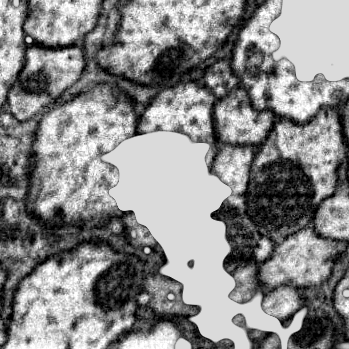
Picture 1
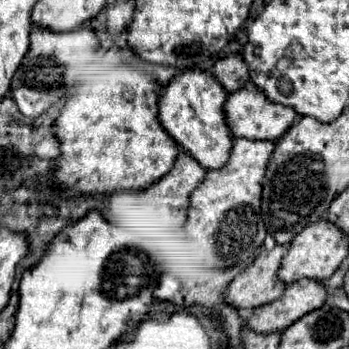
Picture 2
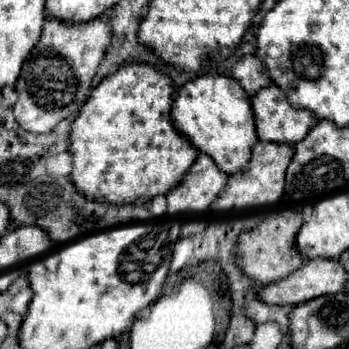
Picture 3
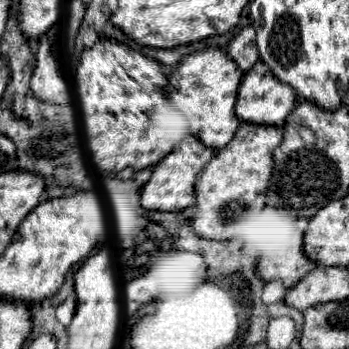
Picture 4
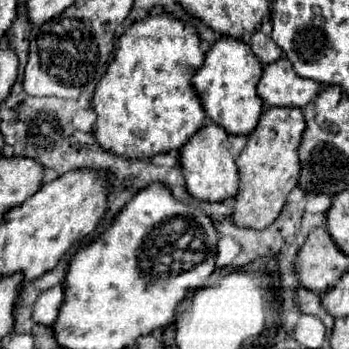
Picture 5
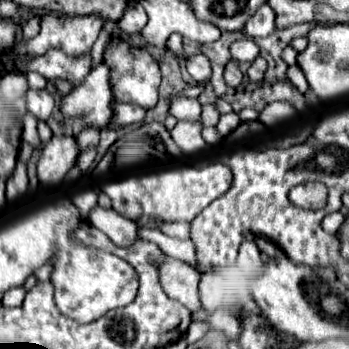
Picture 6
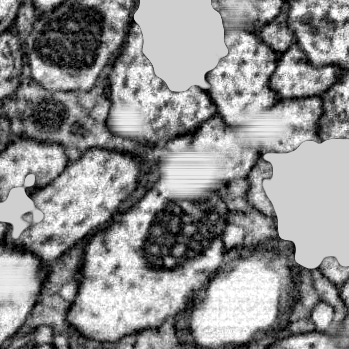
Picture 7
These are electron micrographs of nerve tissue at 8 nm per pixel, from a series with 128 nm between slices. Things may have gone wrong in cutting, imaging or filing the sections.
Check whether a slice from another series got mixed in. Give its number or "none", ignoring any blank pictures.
6

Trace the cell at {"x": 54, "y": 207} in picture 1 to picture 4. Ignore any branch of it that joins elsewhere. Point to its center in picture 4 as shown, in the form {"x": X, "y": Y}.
{"x": 126, "y": 117}

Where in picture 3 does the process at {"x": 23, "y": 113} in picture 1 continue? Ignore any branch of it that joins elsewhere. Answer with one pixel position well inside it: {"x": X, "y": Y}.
{"x": 56, "y": 82}

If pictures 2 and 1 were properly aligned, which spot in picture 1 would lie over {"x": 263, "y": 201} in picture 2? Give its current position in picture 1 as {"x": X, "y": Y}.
{"x": 259, "y": 198}

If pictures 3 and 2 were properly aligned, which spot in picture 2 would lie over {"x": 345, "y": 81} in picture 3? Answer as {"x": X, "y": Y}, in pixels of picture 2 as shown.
{"x": 338, "y": 76}

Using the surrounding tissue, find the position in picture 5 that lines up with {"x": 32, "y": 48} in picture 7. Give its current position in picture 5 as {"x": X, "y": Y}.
{"x": 39, "y": 46}

